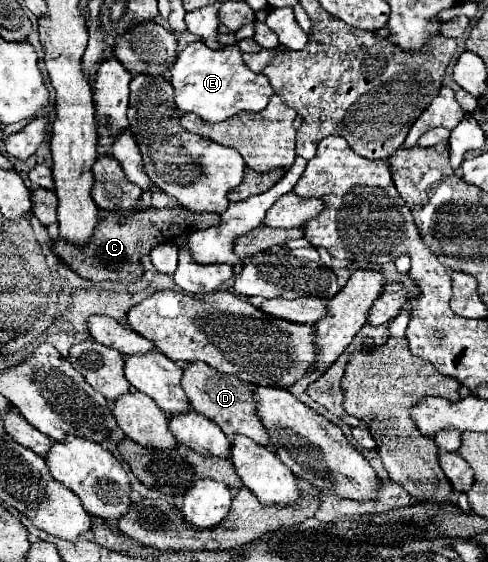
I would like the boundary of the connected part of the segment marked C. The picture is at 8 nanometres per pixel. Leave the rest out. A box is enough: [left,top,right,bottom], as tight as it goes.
[54,207,220,283]

